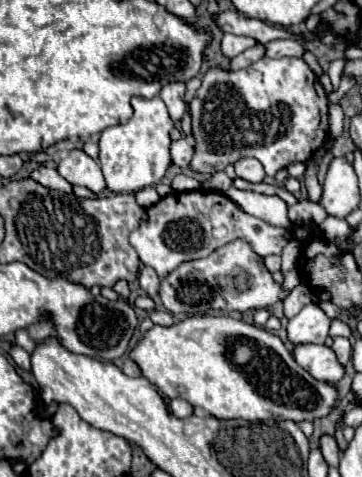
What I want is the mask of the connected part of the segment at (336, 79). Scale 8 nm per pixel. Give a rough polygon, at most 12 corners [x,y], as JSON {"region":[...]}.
{"region":[[346,58],[330,64],[327,74],[334,90],[339,88]]}

